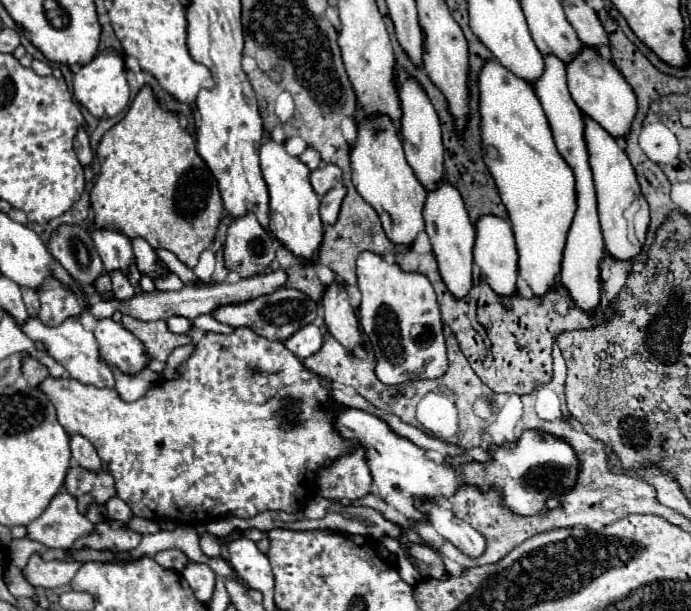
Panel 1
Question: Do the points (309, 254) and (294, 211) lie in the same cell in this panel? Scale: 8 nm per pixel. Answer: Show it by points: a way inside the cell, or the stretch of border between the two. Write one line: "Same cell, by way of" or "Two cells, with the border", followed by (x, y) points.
Same cell, by way of (299, 231)

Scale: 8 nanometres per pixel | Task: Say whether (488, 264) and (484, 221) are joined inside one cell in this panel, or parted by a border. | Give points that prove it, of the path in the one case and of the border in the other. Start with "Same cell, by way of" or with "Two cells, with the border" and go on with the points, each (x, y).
Same cell, by way of (493, 243)

